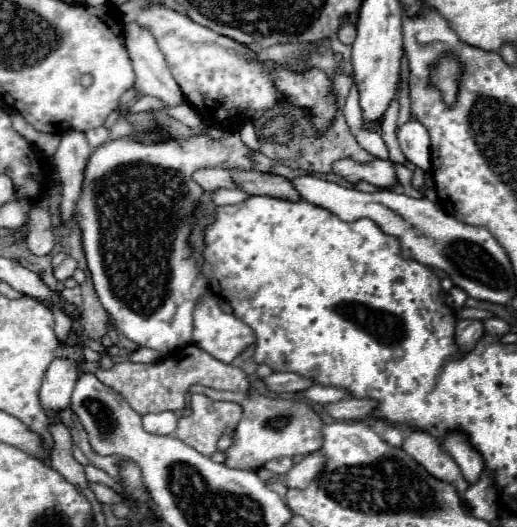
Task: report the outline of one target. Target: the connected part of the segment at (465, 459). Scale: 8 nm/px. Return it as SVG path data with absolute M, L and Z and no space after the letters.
M452 432L444 438L444 448L450 452L450 456L456 460L456 464L462 470L462 476L466 478L468 484L476 484L482 470L484 470L484 460L482 456L468 444L466 436L460 432Z

